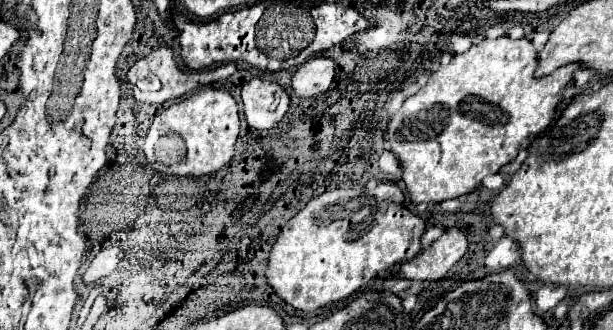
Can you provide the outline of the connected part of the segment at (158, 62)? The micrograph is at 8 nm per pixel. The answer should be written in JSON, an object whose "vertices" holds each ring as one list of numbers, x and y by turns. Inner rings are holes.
{"vertices":[[156,49,152,51,150,55,142,57,140,61,136,61,130,71,128,71,128,81,132,85,132,97,138,101,138,103,144,103,144,105,154,105,154,107,160,107,164,105,166,101,170,99,178,99,178,97,184,97,188,95,190,91,198,89,198,87,204,87,208,83,214,83,214,81,220,81,220,79,226,79,228,75,232,75,236,71,236,65,230,63,230,65,222,65,218,69,210,69,210,71,200,71,200,73,184,73,176,67,176,61,174,61,174,53,170,49]]}

